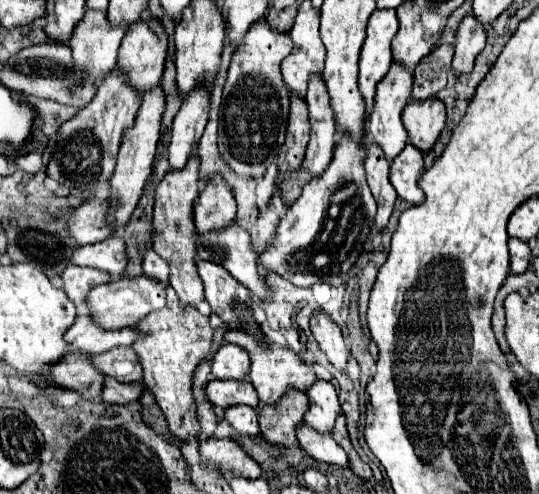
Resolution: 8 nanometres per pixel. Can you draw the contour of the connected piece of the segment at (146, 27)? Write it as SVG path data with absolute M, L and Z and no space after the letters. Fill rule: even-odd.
M157 18L139 20L137 24L133 24L133 28L127 28L125 38L121 42L121 48L119 48L117 68L125 72L127 82L139 94L143 94L149 88L159 84L159 80L163 76L163 70L165 70L165 60L167 60L167 32L165 32L165 26ZM155 30L161 30L161 36Z

